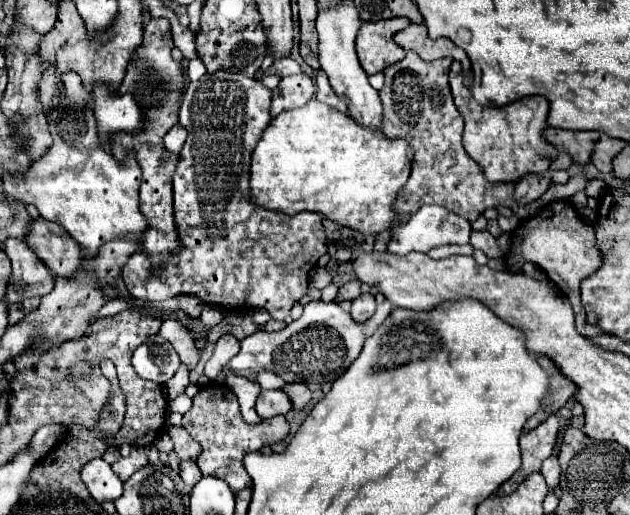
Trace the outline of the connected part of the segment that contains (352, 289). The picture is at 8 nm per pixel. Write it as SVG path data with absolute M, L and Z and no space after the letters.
M353 279L353 281L347 281L339 287L339 293L337 293L337 299L345 301L345 299L355 299L357 295L361 293L361 281L359 279Z

